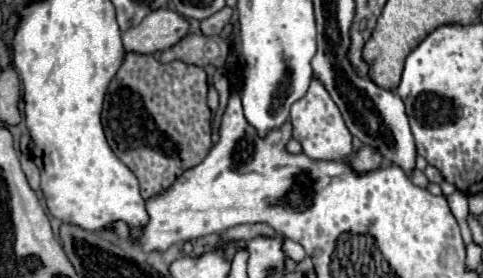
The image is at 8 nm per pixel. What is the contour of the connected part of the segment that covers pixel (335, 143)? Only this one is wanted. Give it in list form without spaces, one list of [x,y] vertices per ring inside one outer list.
[[[312,80],[308,92],[304,98],[300,98],[292,110],[290,110],[292,126],[294,126],[294,138],[302,144],[304,154],[312,160],[344,160],[352,152],[352,134],[344,126],[344,120],[340,116],[340,110],[336,104],[332,104],[332,98],[328,92],[324,92],[324,86],[318,80]]]

